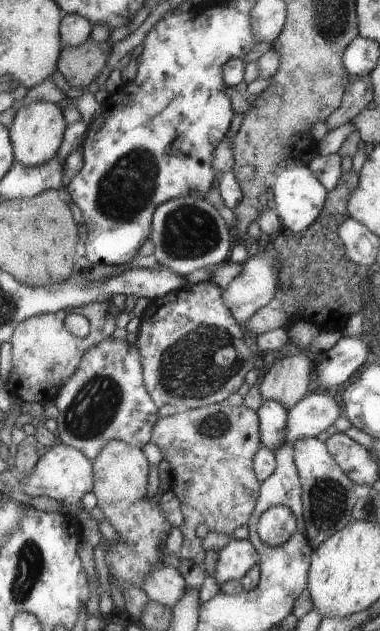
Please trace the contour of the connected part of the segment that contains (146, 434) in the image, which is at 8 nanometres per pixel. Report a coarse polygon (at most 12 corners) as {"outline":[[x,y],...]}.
{"outline":[[137,346],[84,351],[52,402],[58,440],[91,461],[141,449],[157,420]]}

